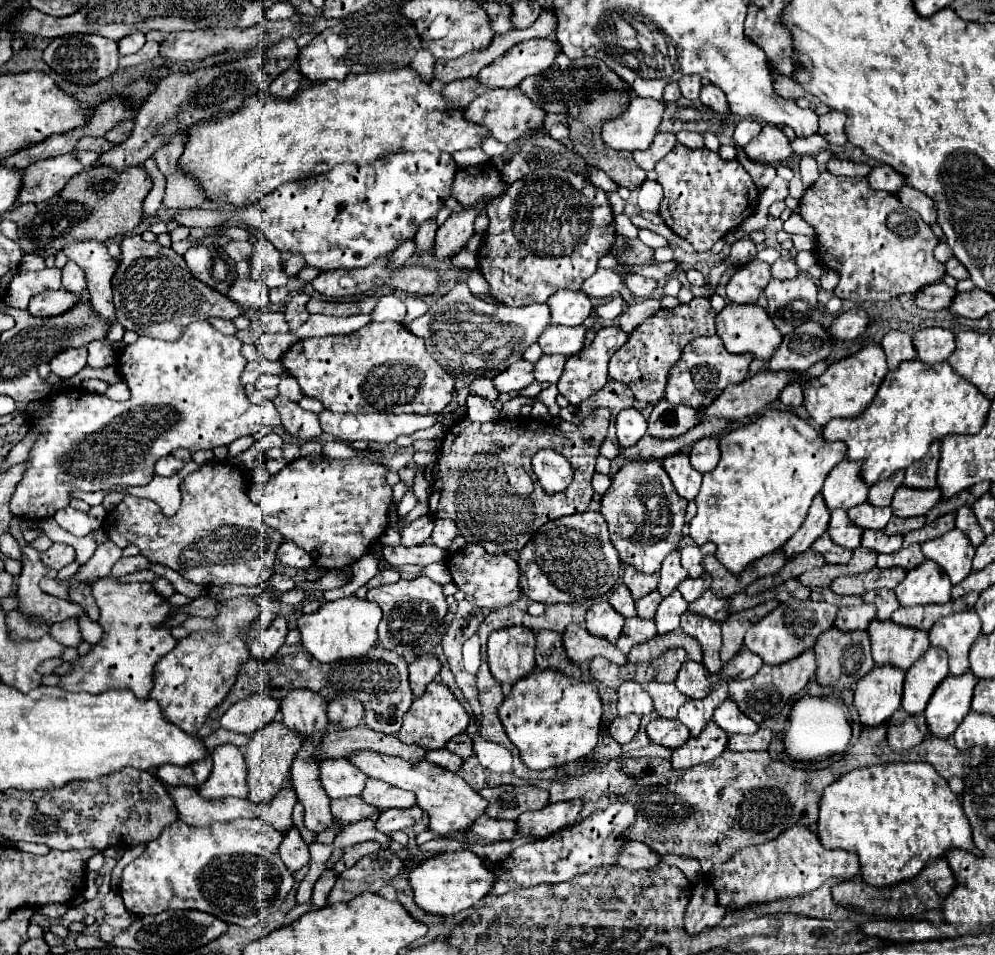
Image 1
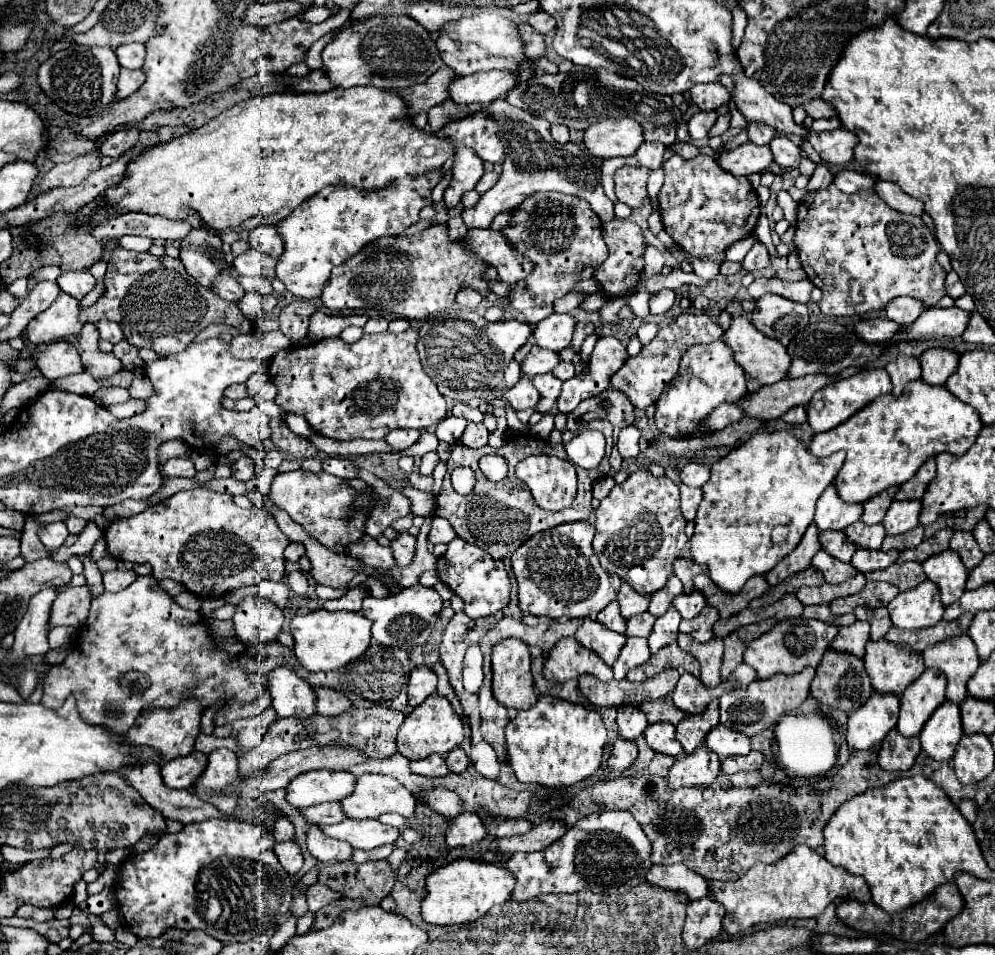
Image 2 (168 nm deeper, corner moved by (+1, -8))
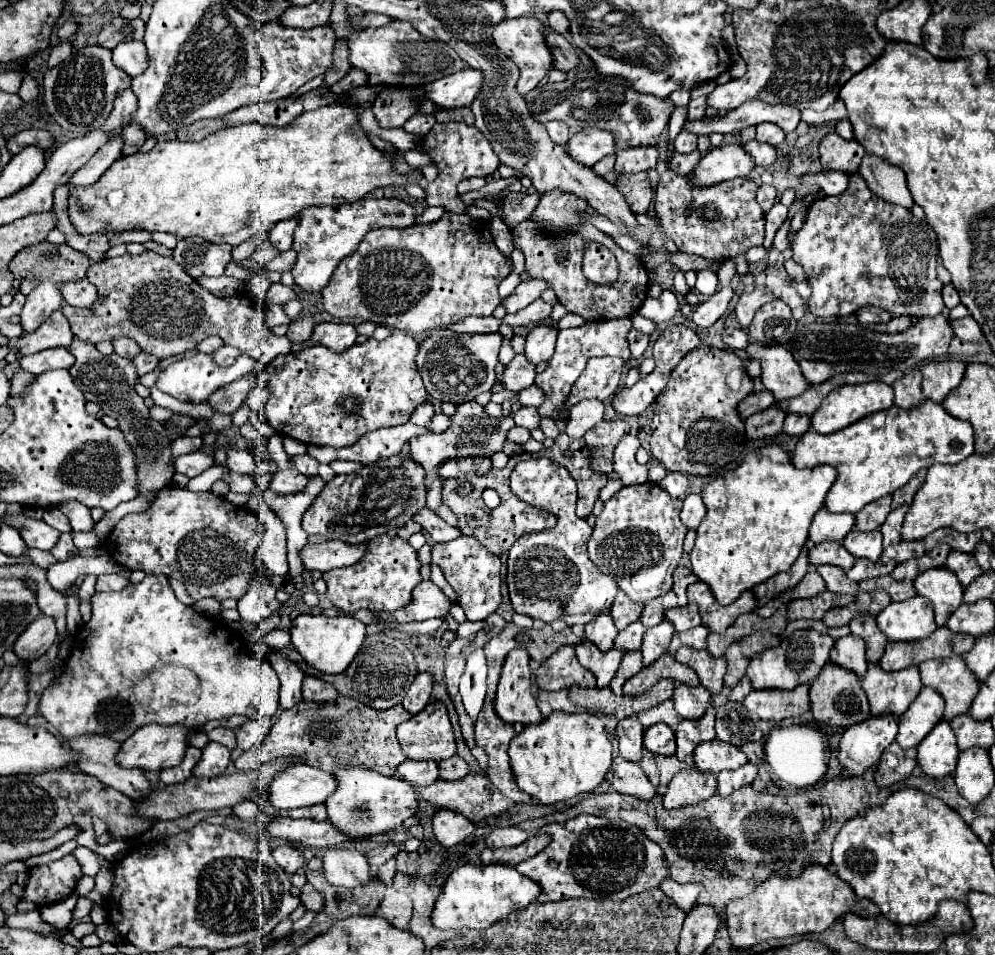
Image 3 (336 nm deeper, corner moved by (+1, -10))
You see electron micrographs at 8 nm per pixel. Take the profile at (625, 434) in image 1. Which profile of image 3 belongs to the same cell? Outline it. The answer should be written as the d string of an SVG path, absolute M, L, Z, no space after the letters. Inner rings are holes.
M625 435L613 455L613 471L623 485L643 485L647 483L647 467L635 461L639 449L639 439L635 435Z

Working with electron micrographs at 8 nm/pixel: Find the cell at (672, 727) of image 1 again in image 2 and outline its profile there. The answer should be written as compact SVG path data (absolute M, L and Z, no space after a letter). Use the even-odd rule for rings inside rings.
M655 723L645 729L645 741L655 753L665 753L673 757L681 757L685 751L681 743L675 739L675 727L669 723Z

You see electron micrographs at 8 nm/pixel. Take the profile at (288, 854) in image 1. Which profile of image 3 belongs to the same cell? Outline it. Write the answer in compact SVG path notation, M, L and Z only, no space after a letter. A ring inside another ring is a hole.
M279 845L277 849L273 849L273 857L277 861L277 865L281 865L287 873L297 873L303 865L305 865L305 859L303 859L303 853L297 851L295 847L291 845Z

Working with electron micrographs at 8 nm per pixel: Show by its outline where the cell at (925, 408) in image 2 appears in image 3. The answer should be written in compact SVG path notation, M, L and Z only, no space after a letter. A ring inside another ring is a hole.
M923 401L911 411L901 411L897 405L885 411L877 411L877 415L869 415L861 419L861 423L853 423L853 427L845 427L845 431L837 431L837 435L817 435L817 431L809 429L805 435L799 437L795 451L791 455L793 465L797 469L817 467L817 465L831 465L837 469L837 479L827 493L825 507L831 513L857 513L867 503L877 501L885 495L893 495L901 489L919 469L927 469L935 463L955 465L967 459L973 453L973 429L969 423L951 417L945 409L933 401Z

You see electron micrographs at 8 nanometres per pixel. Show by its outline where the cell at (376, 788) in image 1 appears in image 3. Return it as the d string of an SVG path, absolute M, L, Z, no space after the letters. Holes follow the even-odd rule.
M347 767L333 771L337 779L337 791L325 799L327 821L337 827L337 831L349 835L351 839L367 839L373 835L385 835L397 829L407 817L417 813L419 801L409 783L397 777L385 777L367 767Z

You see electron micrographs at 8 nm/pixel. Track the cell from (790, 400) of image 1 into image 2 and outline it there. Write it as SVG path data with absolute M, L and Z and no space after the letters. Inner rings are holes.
M795 405L793 409L789 409L783 417L781 417L785 423L791 423L791 425L797 425L797 423L805 423L807 419L807 413L805 413L805 407L801 405Z

